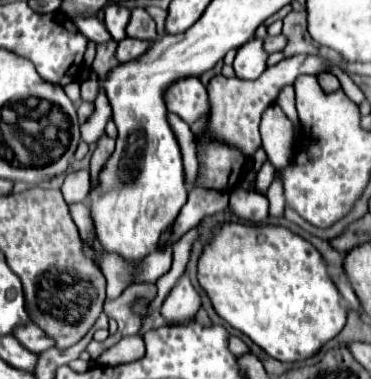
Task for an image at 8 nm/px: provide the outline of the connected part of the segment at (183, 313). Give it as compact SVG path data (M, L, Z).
M184 273L168 293L166 301L162 303L160 313L172 323L184 323L192 319L200 307L202 307L202 297L194 289L190 277Z

